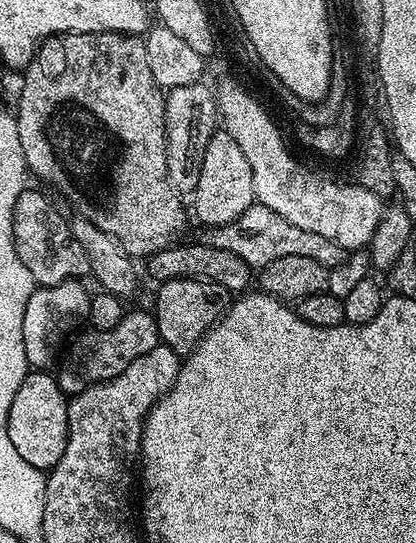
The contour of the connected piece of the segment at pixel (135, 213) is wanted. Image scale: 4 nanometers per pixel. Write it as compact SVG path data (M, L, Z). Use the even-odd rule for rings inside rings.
M59 32L57 36L48 36L39 44L23 76L26 77L22 80L22 93L18 96L16 115L20 130L20 146L24 146L24 158L29 175L39 176L46 184L54 183L55 190L74 207L73 211L77 215L88 218L92 226L100 226L104 234L112 234L112 238L116 238L116 242L124 246L124 250L131 258L145 258L171 247L181 237L178 235L186 224L186 216L188 220L188 212L187 209L186 212L182 209L183 197L169 181L166 157L166 101L163 89L159 88L152 78L145 39L141 35L128 32ZM66 172L71 172L74 180L66 180Z

